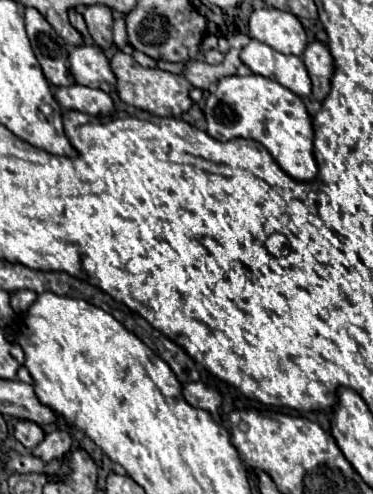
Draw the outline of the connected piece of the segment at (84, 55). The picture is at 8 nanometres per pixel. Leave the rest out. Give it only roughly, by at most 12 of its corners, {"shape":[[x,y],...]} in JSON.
{"shape":[[95,44],[69,52],[77,84],[115,92],[115,74]]}

